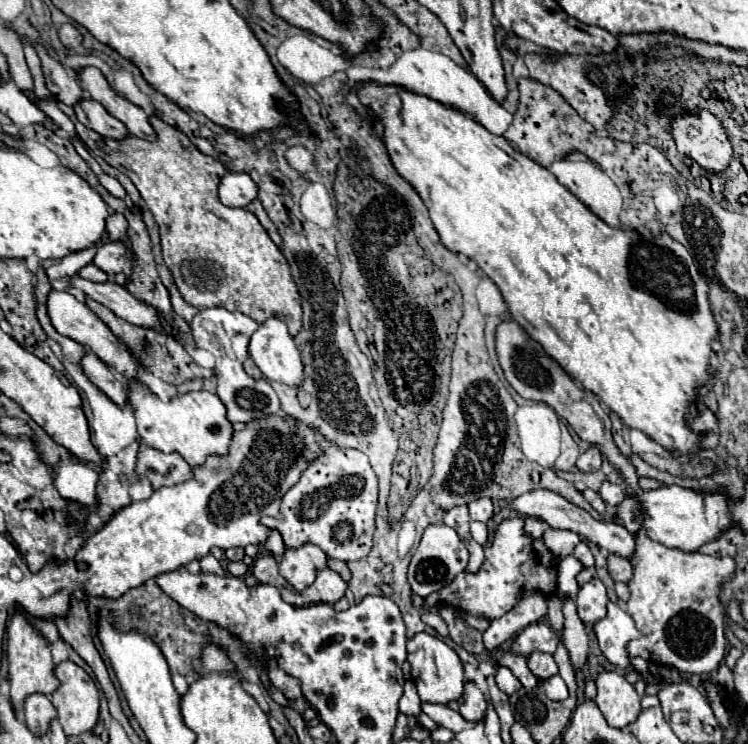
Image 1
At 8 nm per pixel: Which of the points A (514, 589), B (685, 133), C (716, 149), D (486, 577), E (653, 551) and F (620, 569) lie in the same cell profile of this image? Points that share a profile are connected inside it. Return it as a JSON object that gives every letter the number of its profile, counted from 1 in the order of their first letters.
{"A":1,"B":2,"C":2,"D":1,"E":3,"F":4}

